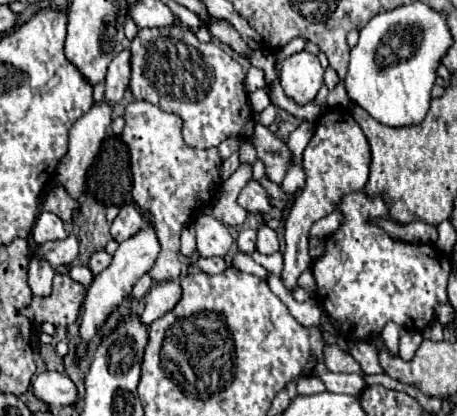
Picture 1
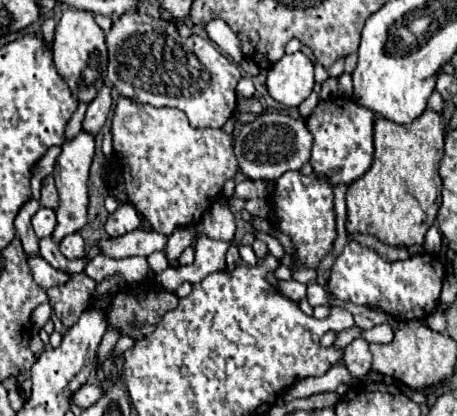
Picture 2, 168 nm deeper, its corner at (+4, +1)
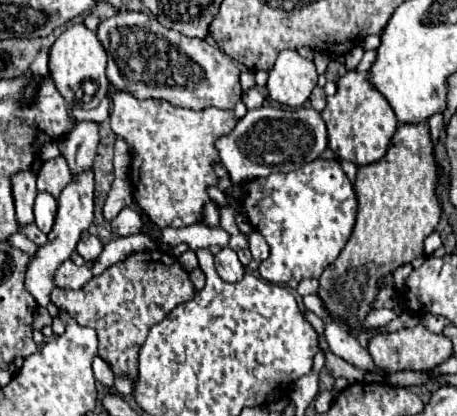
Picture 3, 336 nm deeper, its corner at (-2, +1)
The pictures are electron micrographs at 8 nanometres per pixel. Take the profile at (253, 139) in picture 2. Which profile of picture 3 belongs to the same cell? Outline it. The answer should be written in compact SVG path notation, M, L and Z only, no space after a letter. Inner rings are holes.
M276 107L252 109L236 123L230 135L218 139L222 167L228 169L234 185L268 177L270 173L296 171L304 167L304 163L318 159L326 147L326 125L320 113L310 107L298 107L294 111Z

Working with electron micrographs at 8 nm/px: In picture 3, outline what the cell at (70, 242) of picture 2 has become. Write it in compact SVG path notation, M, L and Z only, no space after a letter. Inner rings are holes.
M82 235L82 239L78 241L78 247L76 247L76 251L78 251L78 255L88 263L88 261L96 261L98 259L98 255L100 255L100 251L102 251L102 243L100 243L100 239L98 237L94 237L94 235Z

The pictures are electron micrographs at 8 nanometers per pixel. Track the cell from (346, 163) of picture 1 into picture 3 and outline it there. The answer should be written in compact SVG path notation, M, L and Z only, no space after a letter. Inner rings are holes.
M348 71L338 81L336 95L328 97L326 109L320 113L328 127L328 147L332 149L334 157L340 161L350 161L358 167L380 161L388 149L394 129L398 127L388 101L380 93L374 93L374 89L370 89L368 79L368 73Z

